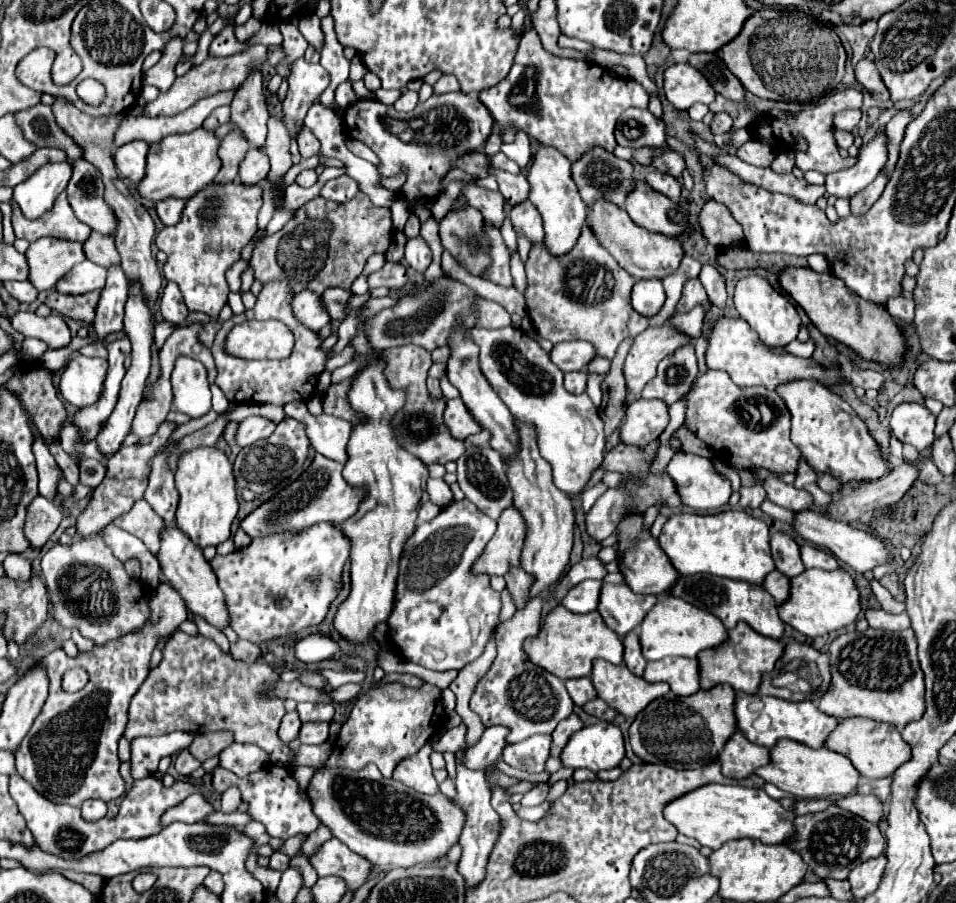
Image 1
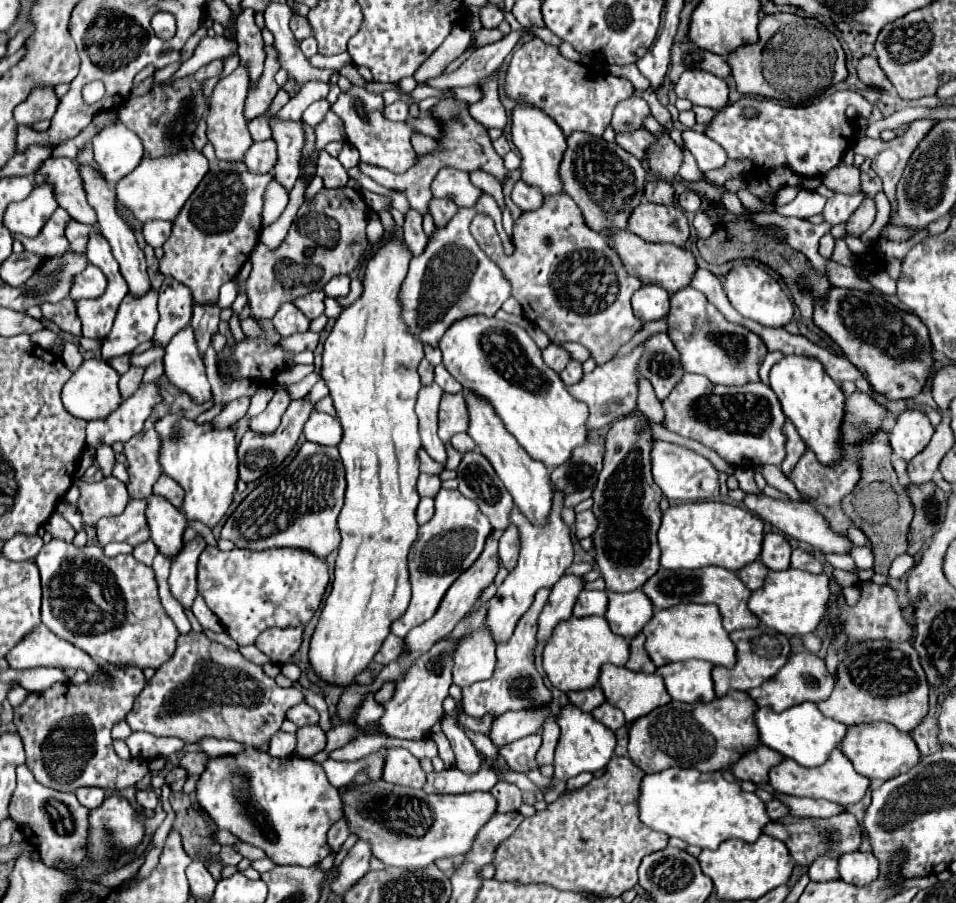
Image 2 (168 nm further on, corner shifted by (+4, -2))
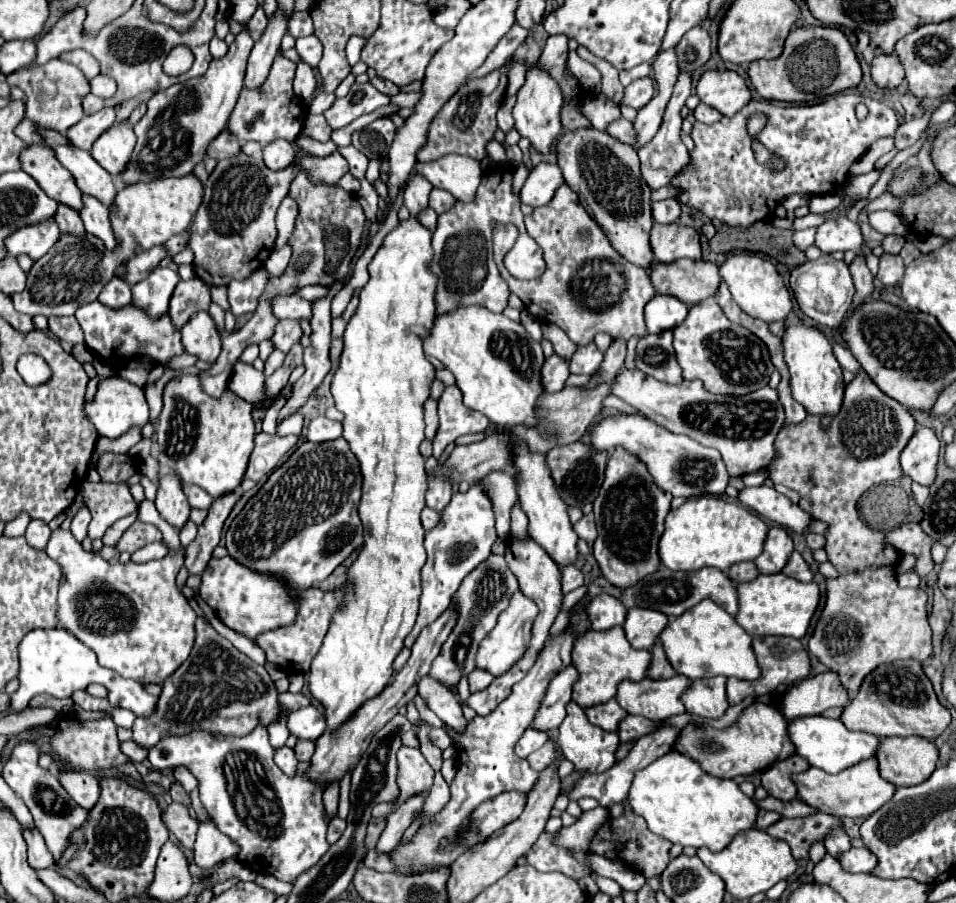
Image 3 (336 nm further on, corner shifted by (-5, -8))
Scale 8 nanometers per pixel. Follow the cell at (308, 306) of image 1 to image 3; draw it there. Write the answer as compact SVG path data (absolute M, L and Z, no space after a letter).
M280 320L278 326L276 326L276 332L272 336L274 340L274 346L282 352L288 352L300 338L302 338L302 326L300 322L294 322L294 320Z

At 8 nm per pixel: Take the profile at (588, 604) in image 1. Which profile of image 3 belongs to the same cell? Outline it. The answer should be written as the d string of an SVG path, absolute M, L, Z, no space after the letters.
M598 594L588 604L586 614L592 630L608 630L612 626L622 624L622 620L626 618L626 606L610 594Z

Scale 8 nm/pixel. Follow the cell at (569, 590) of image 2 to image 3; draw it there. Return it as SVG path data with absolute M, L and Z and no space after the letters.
M562 630L556 636L550 636L546 640L544 648L540 650L534 666L524 676L524 680L514 684L512 694L502 704L498 704L496 710L492 710L488 716L476 716L466 726L466 732L462 736L454 736L454 732L450 732L450 736L456 740L458 750L460 750L458 752L460 766L458 766L454 782L450 784L452 798L444 806L444 810L434 814L434 818L430 818L432 822L422 826L406 846L398 846L392 852L392 860L400 866L400 874L412 874L412 872L418 872L418 868L434 866L434 864L450 866L464 852L464 848L450 844L446 850L438 852L438 842L442 838L454 840L458 836L460 828L466 824L470 812L480 802L494 798L502 792L510 792L510 790L528 794L534 788L534 784L538 782L540 776L538 776L538 772L534 772L530 768L530 764L526 760L522 760L514 754L514 744L526 732L530 720L534 718L534 712L538 708L538 700L542 700L542 692L546 692L546 684L562 668L566 668L570 664L570 652L572 652L574 640L576 640L576 636L568 634L566 630Z

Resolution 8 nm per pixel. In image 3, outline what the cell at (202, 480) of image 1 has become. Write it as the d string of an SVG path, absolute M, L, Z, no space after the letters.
M196 374L182 376L170 380L164 388L164 408L160 412L160 424L156 428L156 444L158 444L158 464L162 468L172 470L182 482L196 484L206 490L212 498L220 498L232 494L244 478L248 456L254 448L254 420L252 420L252 404L234 396L230 390L224 392L222 398L214 400L202 392L202 386Z

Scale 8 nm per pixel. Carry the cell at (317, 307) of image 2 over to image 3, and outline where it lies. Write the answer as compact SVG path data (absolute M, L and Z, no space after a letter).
M280 296L280 298L274 298L272 300L272 312L278 320L284 320L284 318L292 318L292 320L312 320L312 302L300 298L300 296Z

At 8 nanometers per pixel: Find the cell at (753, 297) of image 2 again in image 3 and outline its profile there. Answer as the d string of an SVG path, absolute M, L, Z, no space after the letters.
M738 252L732 254L722 266L720 266L720 274L724 278L724 282L728 284L736 304L752 318L760 318L768 324L778 322L778 320L786 320L788 314L792 312L792 298L788 288L782 282L782 276L776 272L774 264L770 260L764 260L756 254L746 254L746 252Z

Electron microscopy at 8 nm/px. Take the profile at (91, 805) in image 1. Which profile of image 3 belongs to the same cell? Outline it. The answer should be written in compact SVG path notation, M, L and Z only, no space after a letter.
M72 772L72 774L64 774L60 778L60 782L66 788L66 792L86 810L92 810L100 798L100 784L98 784L96 776Z

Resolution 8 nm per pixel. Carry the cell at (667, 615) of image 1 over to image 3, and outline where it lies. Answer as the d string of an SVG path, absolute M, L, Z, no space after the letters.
M702 600L702 604L694 606L690 612L670 620L670 624L660 634L664 652L678 674L696 678L710 676L734 676L742 680L754 680L760 676L760 668L756 664L756 656L752 652L752 638L744 632L744 628L718 604L712 600Z

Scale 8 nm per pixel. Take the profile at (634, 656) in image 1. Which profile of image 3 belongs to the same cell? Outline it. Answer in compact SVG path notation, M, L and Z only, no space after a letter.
M656 640L656 644L652 646L650 654L652 654L652 662L650 662L650 668L648 668L648 678L660 680L660 678L672 678L672 676L676 674L676 672L670 668L670 662L666 660L666 654L664 654L664 650L662 650L660 640Z

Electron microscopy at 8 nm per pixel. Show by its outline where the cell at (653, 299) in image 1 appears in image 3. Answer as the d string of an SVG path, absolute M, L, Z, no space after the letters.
M656 294L644 308L644 318L650 334L658 334L664 330L672 330L684 322L688 314L686 304L682 304L674 296Z

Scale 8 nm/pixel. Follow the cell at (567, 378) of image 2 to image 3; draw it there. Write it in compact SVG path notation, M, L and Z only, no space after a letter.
M588 344L586 348L578 348L576 354L570 360L570 370L572 374L586 374L592 376L602 362L602 354L598 352L598 348L594 344Z

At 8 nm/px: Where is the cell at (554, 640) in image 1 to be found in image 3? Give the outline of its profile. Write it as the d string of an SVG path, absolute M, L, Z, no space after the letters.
M622 626L610 630L588 630L584 636L576 638L572 650L572 666L578 670L578 680L572 686L572 700L582 708L602 704L616 694L616 686L622 680L642 680L650 664L648 650L636 650L626 640Z

